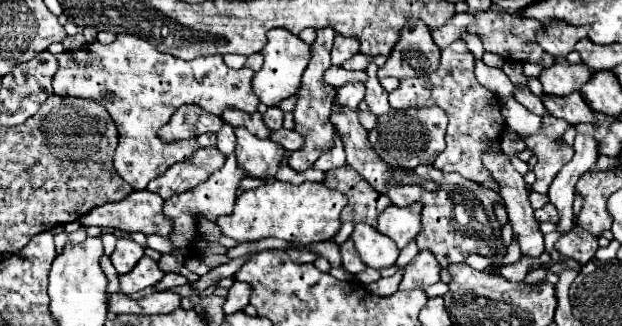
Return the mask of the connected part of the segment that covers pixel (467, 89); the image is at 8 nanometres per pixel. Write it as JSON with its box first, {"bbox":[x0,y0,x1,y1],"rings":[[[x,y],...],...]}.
{"bbox":[388,39,506,183],"rings":[[[462,39],[442,49],[440,67],[434,73],[416,79],[402,79],[400,87],[394,89],[388,99],[390,105],[398,111],[406,111],[410,107],[442,107],[449,119],[445,136],[446,148],[436,157],[434,167],[446,173],[460,173],[462,177],[476,183],[492,179],[492,175],[482,165],[482,153],[488,149],[500,151],[498,139],[506,123],[500,113],[498,97],[476,81],[474,57],[470,55]]]}

